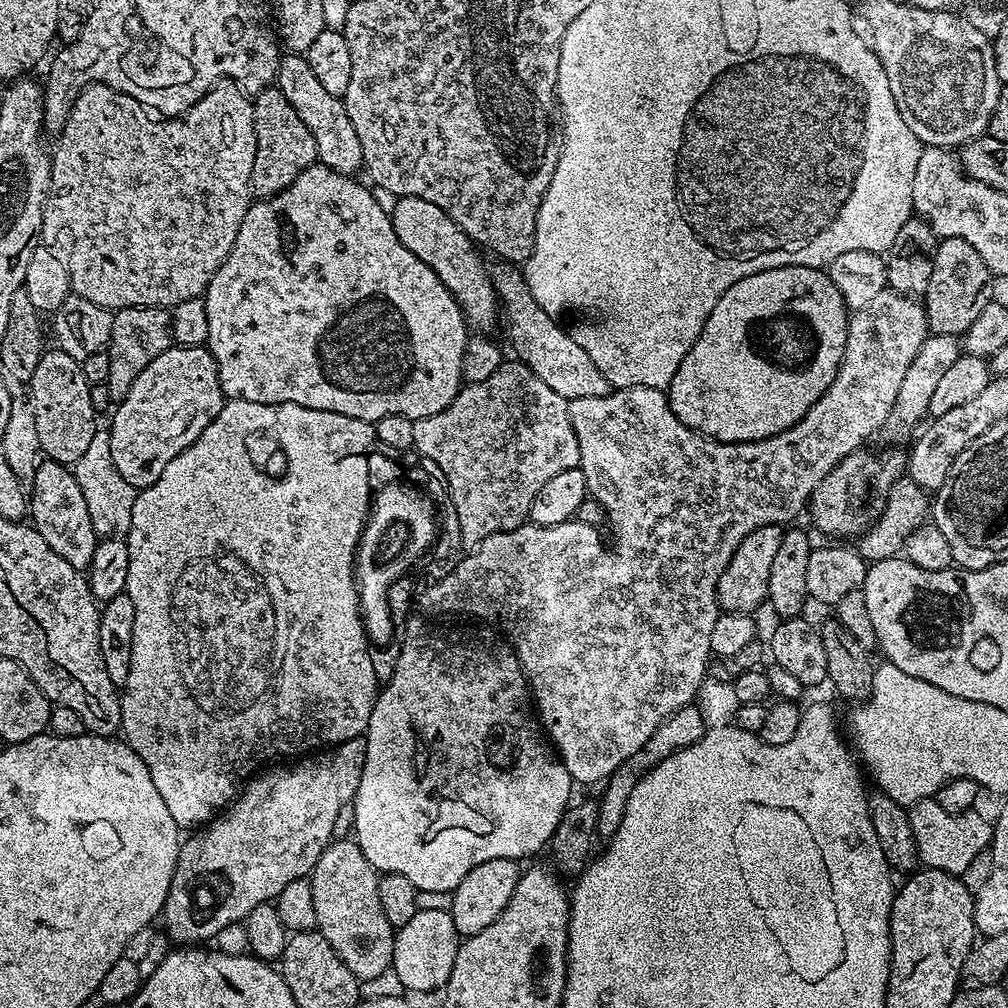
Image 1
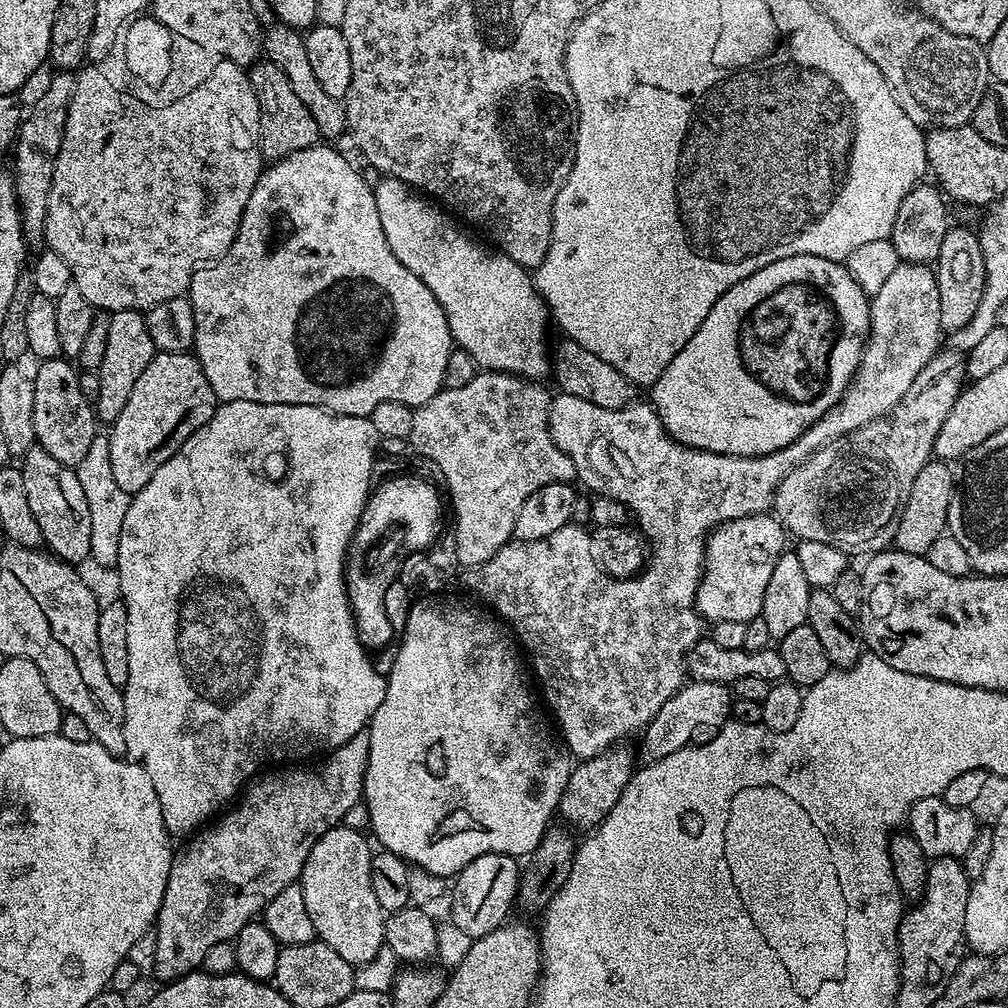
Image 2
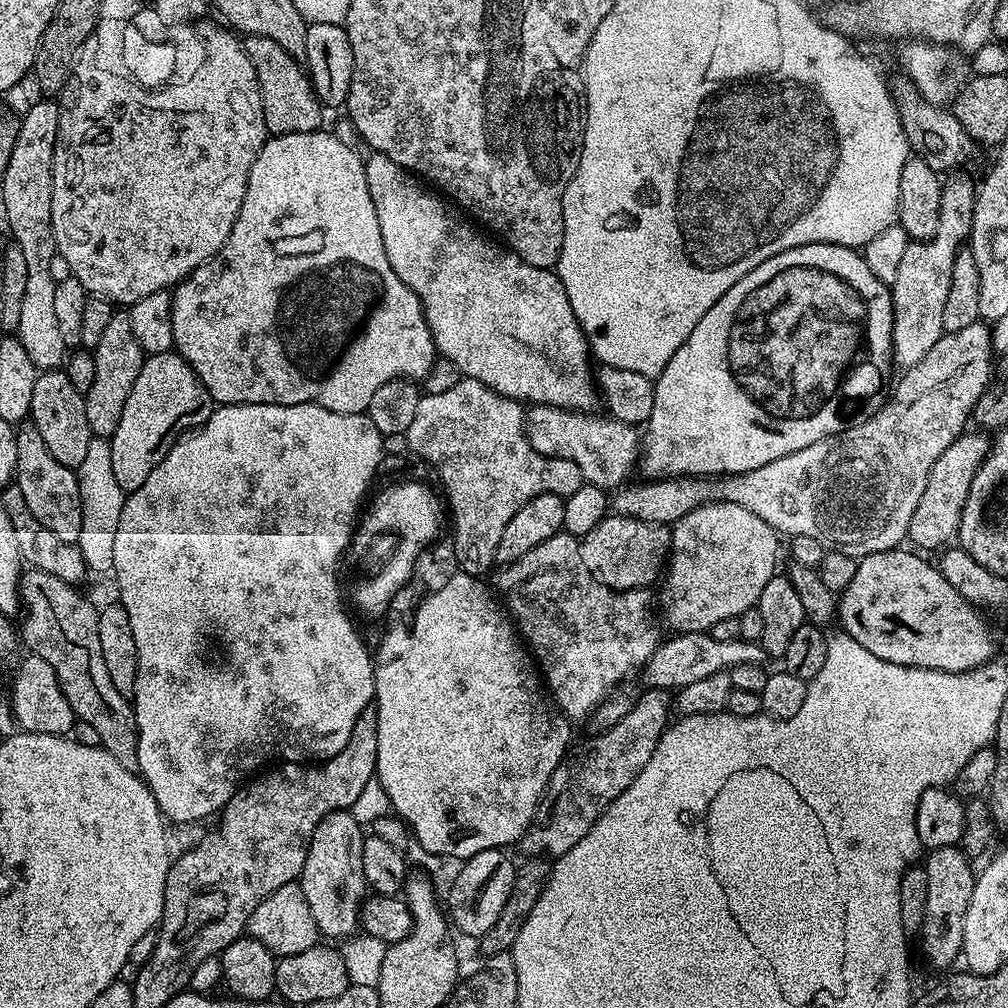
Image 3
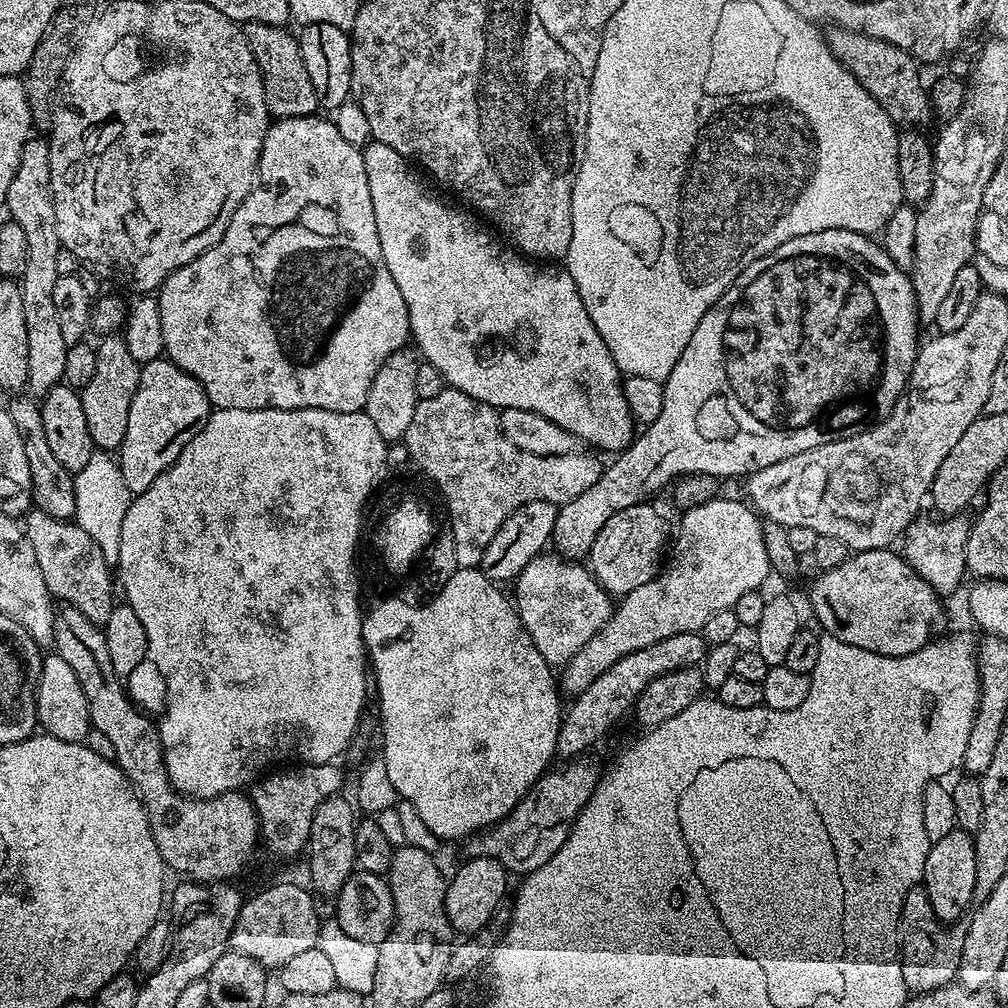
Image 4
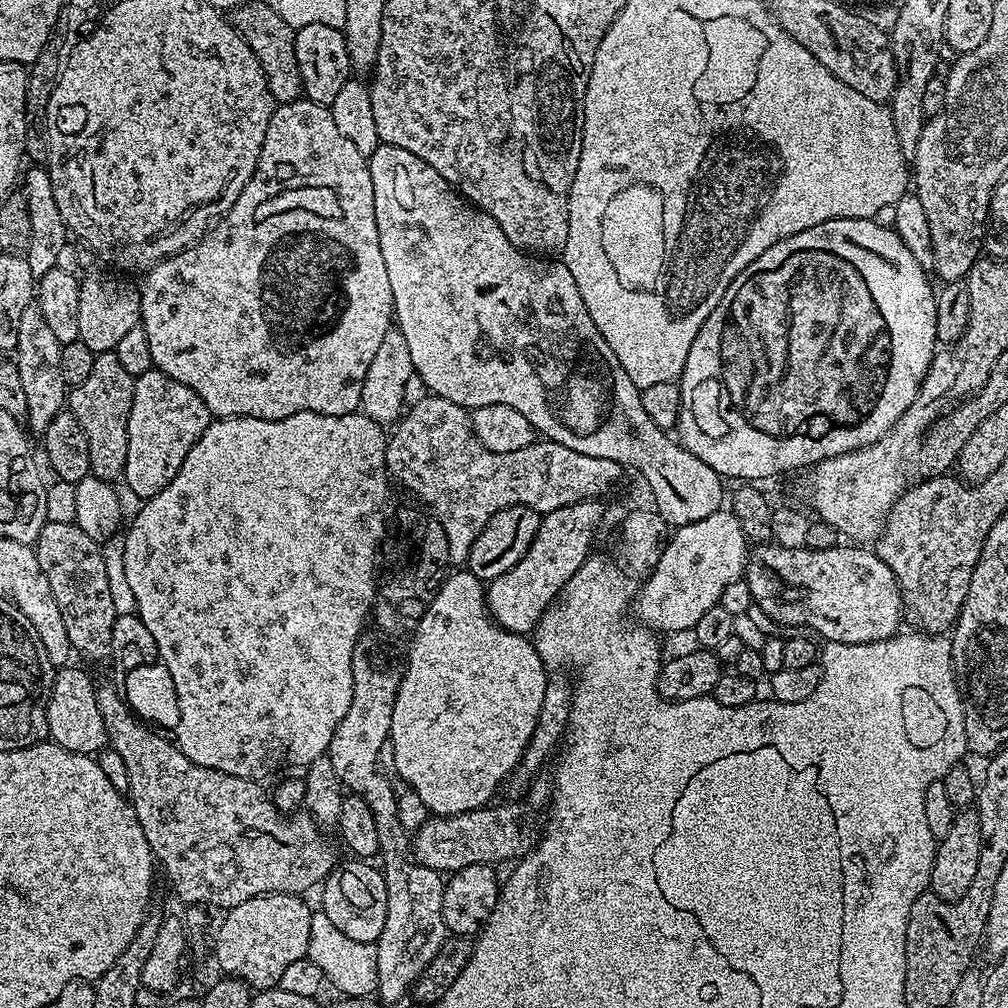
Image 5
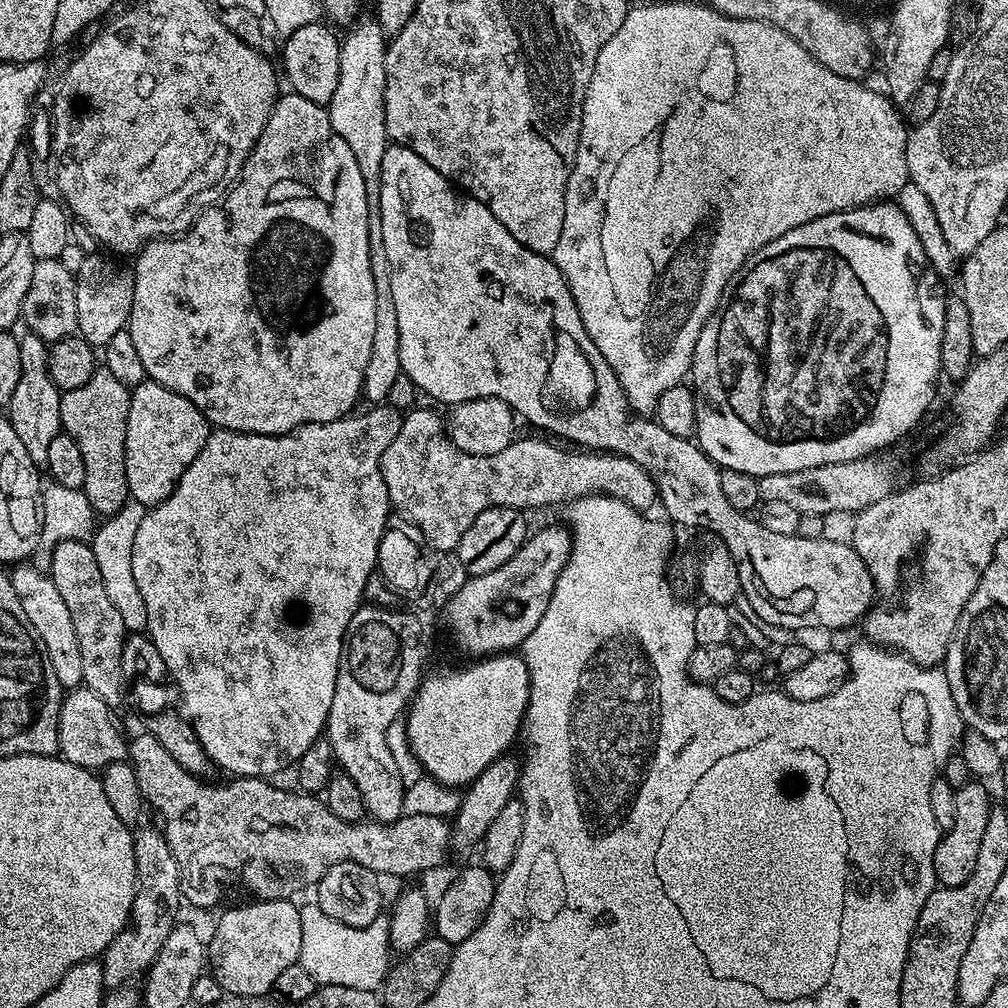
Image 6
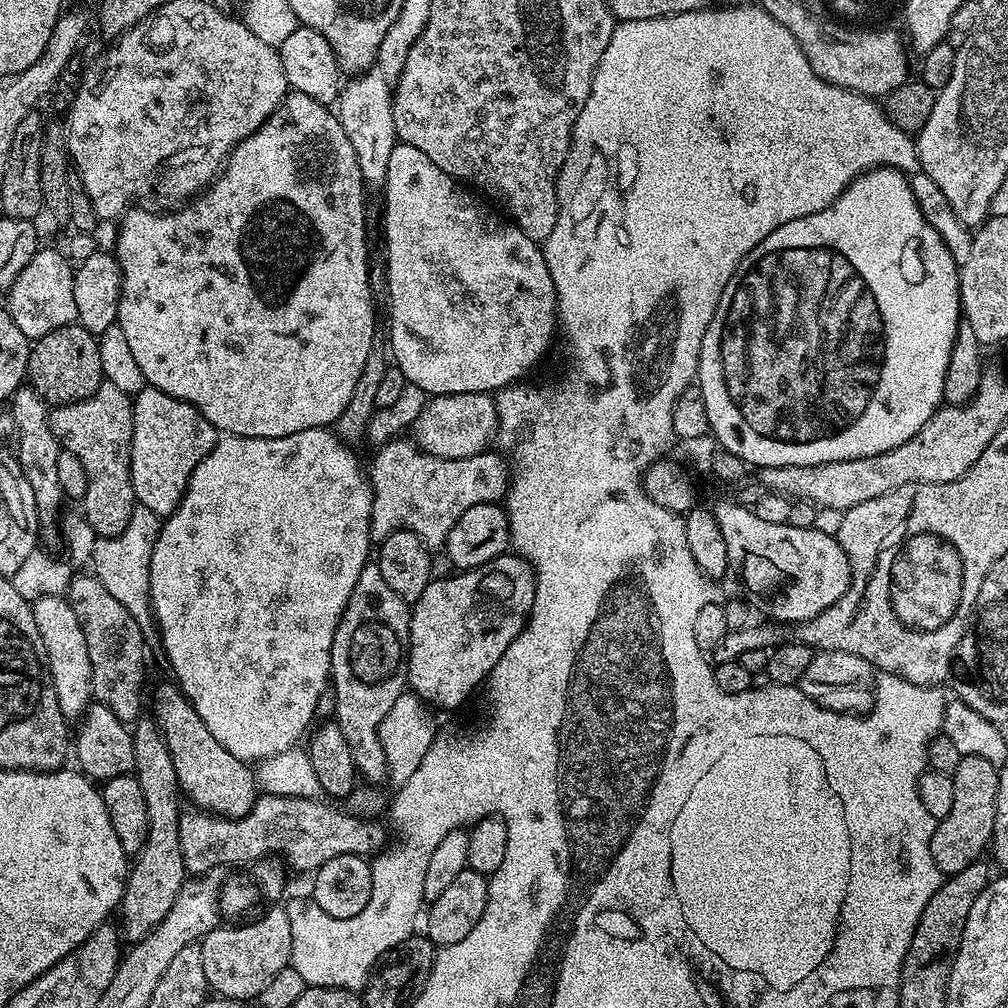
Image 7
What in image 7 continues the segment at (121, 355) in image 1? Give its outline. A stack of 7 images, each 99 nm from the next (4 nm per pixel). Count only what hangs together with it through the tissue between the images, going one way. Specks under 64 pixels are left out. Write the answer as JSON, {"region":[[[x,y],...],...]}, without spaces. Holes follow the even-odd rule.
{"region":[[[105,382],[98,386],[98,390],[94,390],[94,394],[90,394],[90,398],[53,407],[48,413],[48,425],[54,438],[59,440],[61,449],[70,454],[78,454],[83,468],[86,469],[88,485],[82,501],[84,507],[82,512],[97,537],[120,536],[126,530],[131,512],[137,506],[132,485],[132,431],[134,430],[132,401],[133,397],[118,390],[118,386]]]}

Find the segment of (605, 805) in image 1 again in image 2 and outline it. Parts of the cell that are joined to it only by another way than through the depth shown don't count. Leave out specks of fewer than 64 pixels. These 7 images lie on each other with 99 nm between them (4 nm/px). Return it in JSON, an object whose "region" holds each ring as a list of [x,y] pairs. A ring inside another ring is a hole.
{"region":[[[693,680],[685,683],[662,706],[662,710],[658,710],[652,720],[642,729],[640,737],[644,737],[640,740],[640,752],[638,748],[639,763],[641,765],[653,764],[662,758],[666,758],[666,754],[674,754],[674,750],[682,750],[688,747],[689,744],[705,744],[710,738],[717,736],[722,725],[729,723],[732,715],[733,699],[731,689],[725,684]]]}

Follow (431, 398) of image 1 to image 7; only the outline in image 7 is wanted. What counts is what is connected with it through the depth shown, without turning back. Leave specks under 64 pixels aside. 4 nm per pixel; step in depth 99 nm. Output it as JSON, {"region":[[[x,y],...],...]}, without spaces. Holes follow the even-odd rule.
{"region":[[[289,91],[274,114],[232,149],[220,175],[191,202],[163,214],[148,206],[129,207],[119,221],[120,233],[114,247],[122,277],[116,323],[122,334],[126,334],[126,343],[138,361],[145,381],[151,387],[195,406],[220,434],[282,438],[302,430],[335,425],[342,410],[346,410],[346,402],[350,402],[354,394],[354,386],[358,386],[358,378],[362,378],[362,366],[366,366],[374,350],[375,344],[372,343],[376,340],[374,293],[368,281],[370,259],[368,228],[364,225],[364,192],[366,185],[362,170],[358,170],[354,146],[350,146],[350,138],[346,138],[346,130],[342,130],[335,111],[327,104],[314,102],[314,98],[306,98],[306,94]]]}

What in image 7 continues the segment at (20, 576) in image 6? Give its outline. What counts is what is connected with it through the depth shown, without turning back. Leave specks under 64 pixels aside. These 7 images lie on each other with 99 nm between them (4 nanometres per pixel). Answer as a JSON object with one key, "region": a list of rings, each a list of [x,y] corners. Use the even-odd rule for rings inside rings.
{"region":[[[63,595],[39,597],[31,601],[34,626],[42,634],[42,646],[46,646],[50,678],[54,682],[54,694],[58,694],[58,706],[62,706],[65,720],[76,722],[93,703],[90,654],[86,650],[86,634],[78,626],[78,617]]]}

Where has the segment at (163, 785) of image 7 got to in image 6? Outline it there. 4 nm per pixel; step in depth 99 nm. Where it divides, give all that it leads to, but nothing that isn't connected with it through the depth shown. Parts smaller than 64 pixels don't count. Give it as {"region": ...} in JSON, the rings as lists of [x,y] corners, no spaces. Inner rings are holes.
{"region":[[[141,827],[133,835],[134,864],[136,866],[136,893],[130,923],[110,942],[99,961],[105,989],[123,988],[133,983],[132,979],[143,977],[156,955],[162,950],[170,930],[176,927],[182,905],[180,867],[159,827]]]}

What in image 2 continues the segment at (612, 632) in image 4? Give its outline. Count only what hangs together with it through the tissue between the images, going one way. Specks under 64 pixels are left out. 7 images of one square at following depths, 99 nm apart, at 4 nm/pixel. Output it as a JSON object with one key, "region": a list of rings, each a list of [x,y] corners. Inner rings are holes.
{"region":[[[772,514],[738,518],[713,530],[704,545],[704,572],[696,591],[696,611],[705,621],[747,624],[761,615],[770,574],[786,551],[784,536],[784,525]]]}

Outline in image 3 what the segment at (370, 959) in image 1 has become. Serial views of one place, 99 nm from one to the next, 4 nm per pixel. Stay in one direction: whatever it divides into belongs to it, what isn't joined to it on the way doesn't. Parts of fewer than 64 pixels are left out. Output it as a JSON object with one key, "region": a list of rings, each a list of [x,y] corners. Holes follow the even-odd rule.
{"region":[[[341,810],[326,814],[308,839],[306,862],[300,865],[298,883],[302,894],[306,894],[310,914],[314,914],[321,937],[333,936],[336,939],[333,941],[340,942],[361,927],[361,905],[366,900],[362,874],[362,842],[365,835],[365,829],[351,813]]]}

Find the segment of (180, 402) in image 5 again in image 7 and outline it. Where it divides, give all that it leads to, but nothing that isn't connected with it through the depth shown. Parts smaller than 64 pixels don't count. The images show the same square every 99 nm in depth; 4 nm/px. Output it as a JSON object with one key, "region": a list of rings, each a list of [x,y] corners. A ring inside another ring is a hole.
{"region":[[[145,386],[135,396],[132,413],[132,485],[136,503],[167,518],[180,505],[198,462],[214,450],[218,433],[195,406],[151,386]]]}

